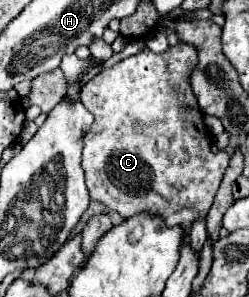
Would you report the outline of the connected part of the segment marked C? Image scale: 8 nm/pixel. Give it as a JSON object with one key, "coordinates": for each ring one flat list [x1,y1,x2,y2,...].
{"coordinates":[[178,39,178,43,170,45,164,53,144,49,130,55,114,67,102,69,100,75,82,87,80,101,94,115,94,123,84,137,82,151,82,169,86,173,86,185,92,199,104,203,110,211,116,211,122,217,142,211,158,213,164,217,168,227,182,225,186,233,194,219,208,213,230,155,212,151,212,135,190,87,190,75,196,63,196,47]]}

